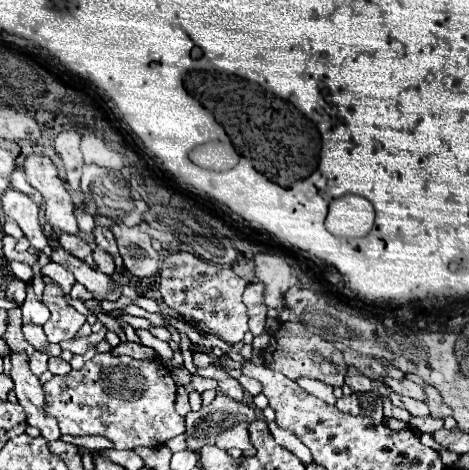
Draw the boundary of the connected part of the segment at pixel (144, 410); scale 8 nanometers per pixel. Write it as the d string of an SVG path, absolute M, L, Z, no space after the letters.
M96 354L80 370L72 370L66 376L54 376L44 384L44 398L48 406L44 408L46 416L58 420L60 432L70 436L106 436L114 442L116 450L134 450L138 446L162 446L170 438L184 432L184 418L174 410L176 382L172 380L170 370L160 360L134 360L130 356L114 354Z

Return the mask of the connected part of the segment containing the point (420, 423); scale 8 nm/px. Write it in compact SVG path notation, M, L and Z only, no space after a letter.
M426 416L426 418L412 418L410 422L408 422L416 432L430 432L430 434L434 434L436 430L440 430L442 426L444 426L444 422L442 420L436 420L436 418L432 418L432 416Z

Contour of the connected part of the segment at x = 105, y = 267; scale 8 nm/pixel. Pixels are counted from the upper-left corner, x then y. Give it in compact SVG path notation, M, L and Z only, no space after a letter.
M94 248L94 262L96 262L96 268L100 270L100 272L104 272L104 274L112 274L114 272L114 260L112 260L112 256L108 254L108 252L104 252L102 248Z

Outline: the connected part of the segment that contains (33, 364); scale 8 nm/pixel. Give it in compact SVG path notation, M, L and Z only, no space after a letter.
M34 352L30 356L30 370L34 376L40 376L48 368L48 356L44 352Z

